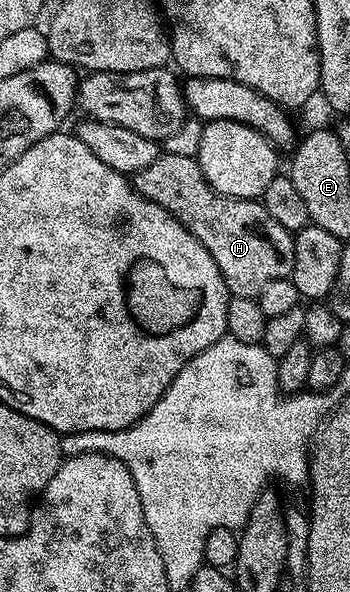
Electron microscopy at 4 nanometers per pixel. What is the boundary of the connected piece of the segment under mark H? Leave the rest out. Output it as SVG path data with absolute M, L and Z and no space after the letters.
M168 153L158 154L157 159L151 161L151 165L147 165L147 169L139 169L139 173L132 175L131 182L143 198L155 201L155 205L167 209L167 213L179 220L201 242L203 249L211 253L211 261L219 265L219 273L230 296L242 295L251 299L260 293L263 285L292 276L295 259L294 232L283 229L283 225L273 220L271 213L267 213L265 206L258 200L236 199L230 195L219 194L203 177L196 158Z

